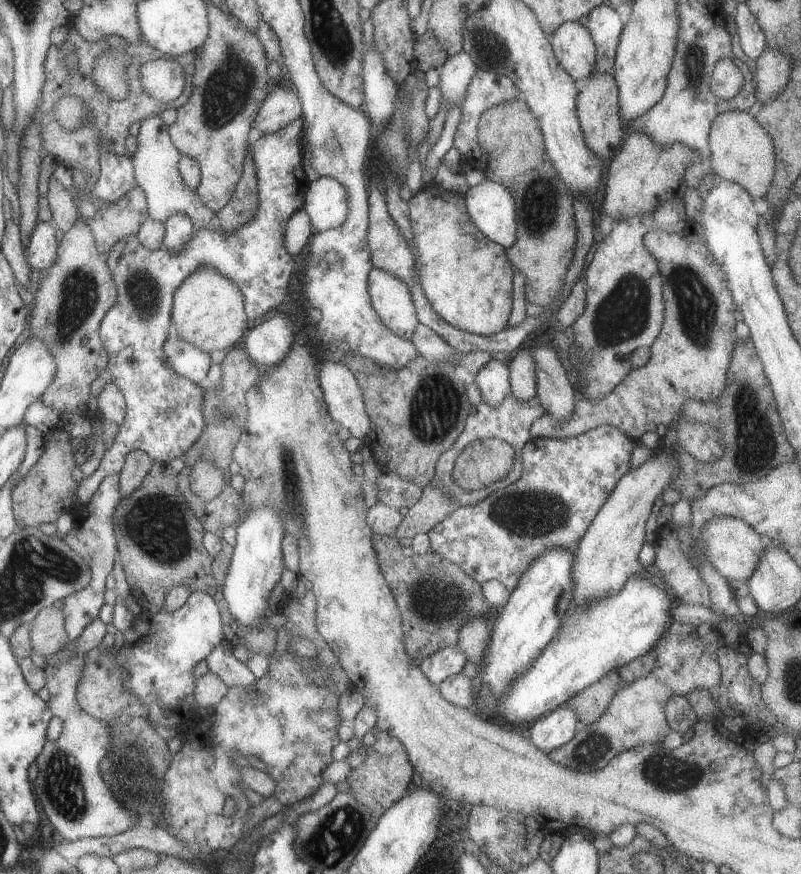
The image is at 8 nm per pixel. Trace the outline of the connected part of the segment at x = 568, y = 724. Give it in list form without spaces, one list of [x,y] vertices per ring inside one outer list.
[[[560,706],[529,725],[528,739],[535,748],[548,753],[571,740],[578,727],[579,722],[575,714]]]

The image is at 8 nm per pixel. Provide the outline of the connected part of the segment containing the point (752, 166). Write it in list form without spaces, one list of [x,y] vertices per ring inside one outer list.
[[[747,111],[721,112],[711,120],[708,142],[711,170],[719,178],[733,181],[745,188],[749,196],[762,198],[769,190],[775,170],[774,146],[770,136]]]

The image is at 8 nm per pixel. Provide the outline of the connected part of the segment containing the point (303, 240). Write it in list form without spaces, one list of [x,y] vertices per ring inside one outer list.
[[[302,207],[297,209],[287,220],[283,232],[285,250],[298,259],[304,253],[306,244],[313,235],[313,230],[309,218]]]

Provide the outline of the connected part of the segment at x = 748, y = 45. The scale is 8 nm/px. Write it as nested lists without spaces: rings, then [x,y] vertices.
[[[737,3],[733,16],[739,46],[748,58],[756,59],[766,47],[765,37],[745,3]]]

